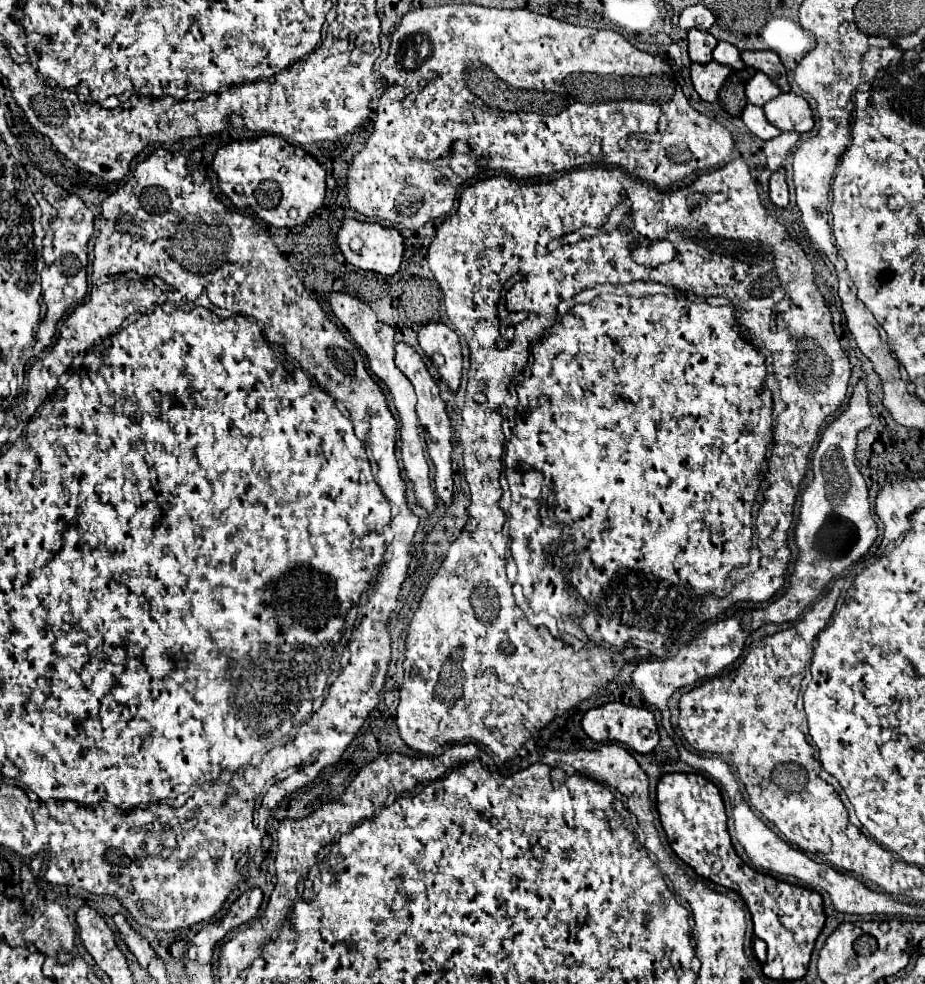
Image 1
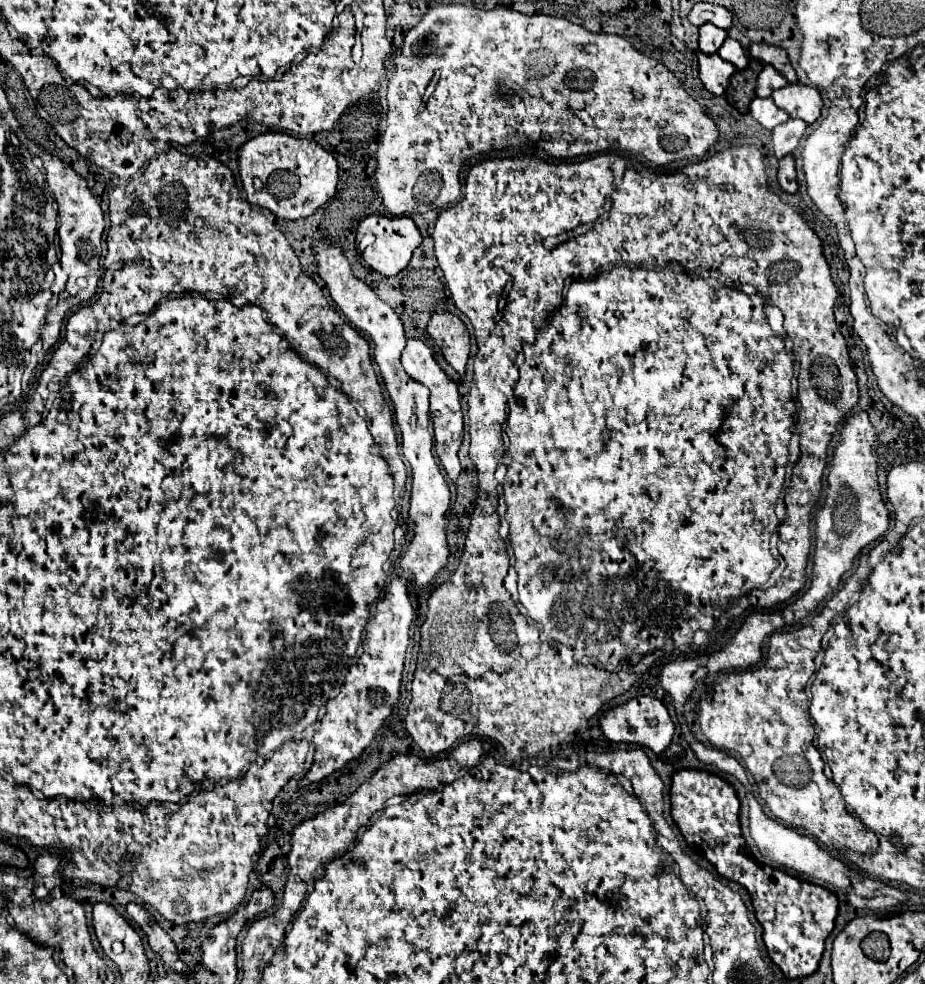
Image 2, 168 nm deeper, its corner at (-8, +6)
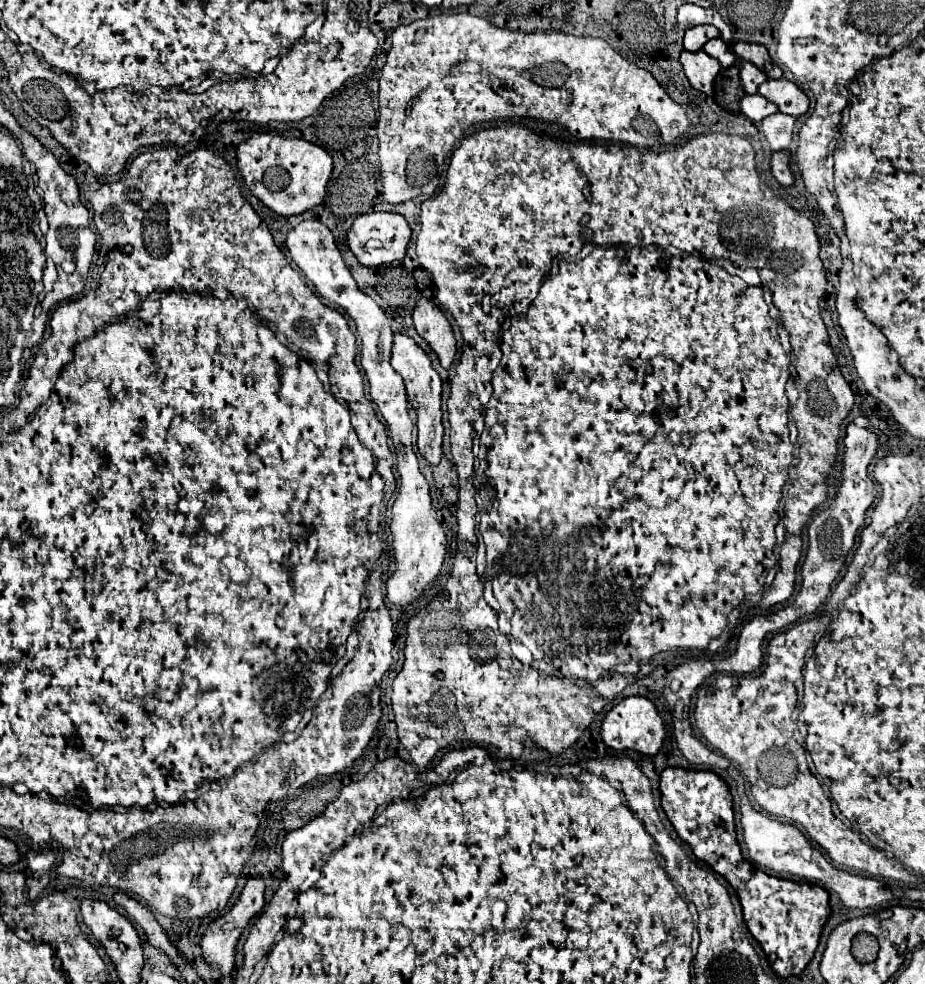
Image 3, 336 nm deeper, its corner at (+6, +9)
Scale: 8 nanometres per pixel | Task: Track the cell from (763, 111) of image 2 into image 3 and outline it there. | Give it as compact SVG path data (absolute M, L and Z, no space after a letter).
M755 94L755 96L745 96L741 100L741 110L747 118L751 118L753 122L761 122L763 118L775 114L779 108L775 104L771 104L769 100L765 100L763 96Z

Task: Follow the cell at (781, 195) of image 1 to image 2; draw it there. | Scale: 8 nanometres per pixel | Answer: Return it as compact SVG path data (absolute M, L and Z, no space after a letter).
M787 155L779 161L779 185L787 193L797 191L797 179L795 179L795 159L793 155Z

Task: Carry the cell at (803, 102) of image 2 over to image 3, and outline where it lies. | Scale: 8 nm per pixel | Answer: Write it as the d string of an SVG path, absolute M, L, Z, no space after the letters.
M779 78L779 80L767 80L759 86L759 94L773 102L779 112L789 116L801 116L809 108L809 100L805 92L791 80Z

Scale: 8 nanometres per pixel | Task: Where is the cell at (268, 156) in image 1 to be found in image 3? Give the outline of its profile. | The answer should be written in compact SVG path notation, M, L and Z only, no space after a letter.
M253 134L237 146L237 170L259 202L279 216L291 216L321 204L333 170L333 160L321 146L315 146L303 138Z

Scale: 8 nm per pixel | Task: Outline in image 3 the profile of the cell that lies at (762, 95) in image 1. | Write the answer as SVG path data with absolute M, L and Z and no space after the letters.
M743 62L739 76L741 76L743 88L747 94L757 94L757 88L767 80L767 74L763 70L759 70L757 66L753 66L751 62Z

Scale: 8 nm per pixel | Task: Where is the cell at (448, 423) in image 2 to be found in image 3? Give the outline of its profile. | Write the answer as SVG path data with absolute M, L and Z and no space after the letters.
M395 334L393 340L393 354L391 354L391 366L397 374L401 374L409 402L413 404L417 412L417 448L423 454L423 458L437 466L441 462L441 442L443 442L443 424L441 424L441 378L431 368L429 356L415 344L413 338L405 334Z

